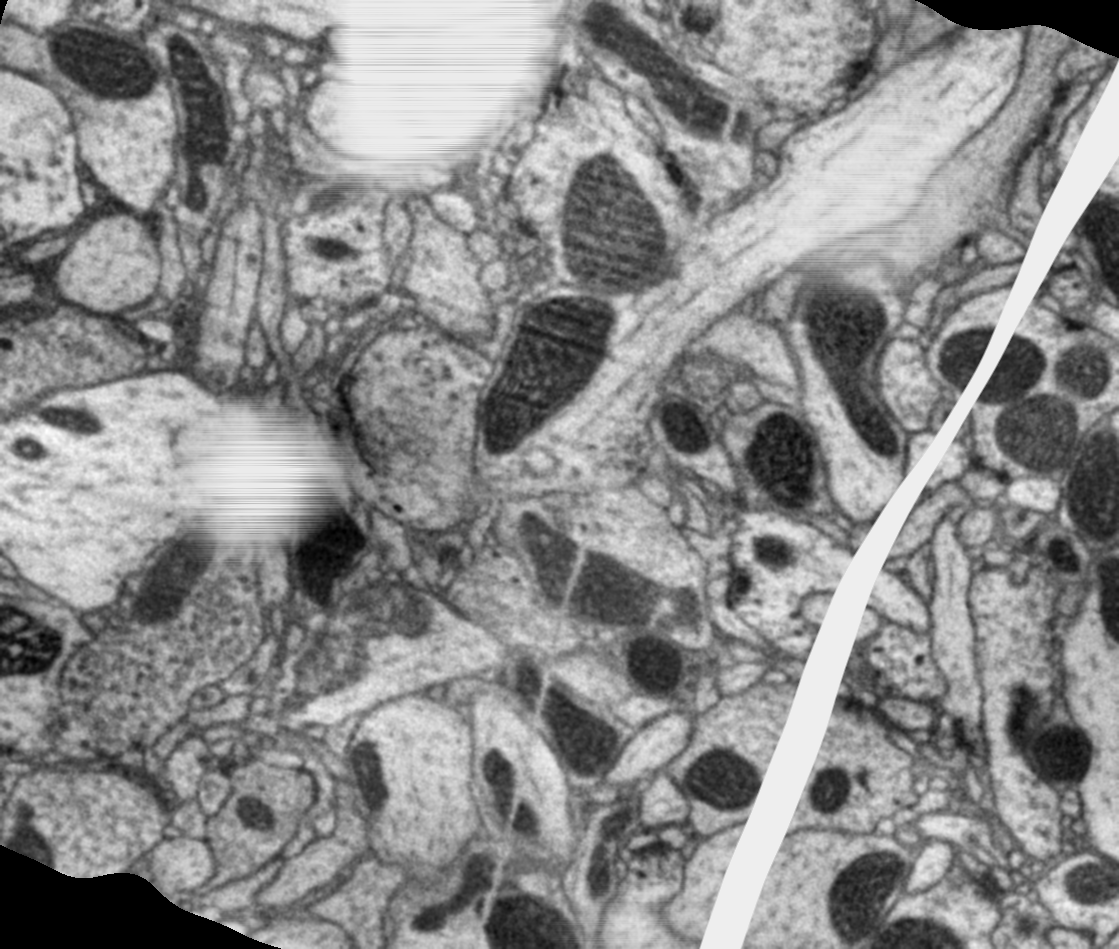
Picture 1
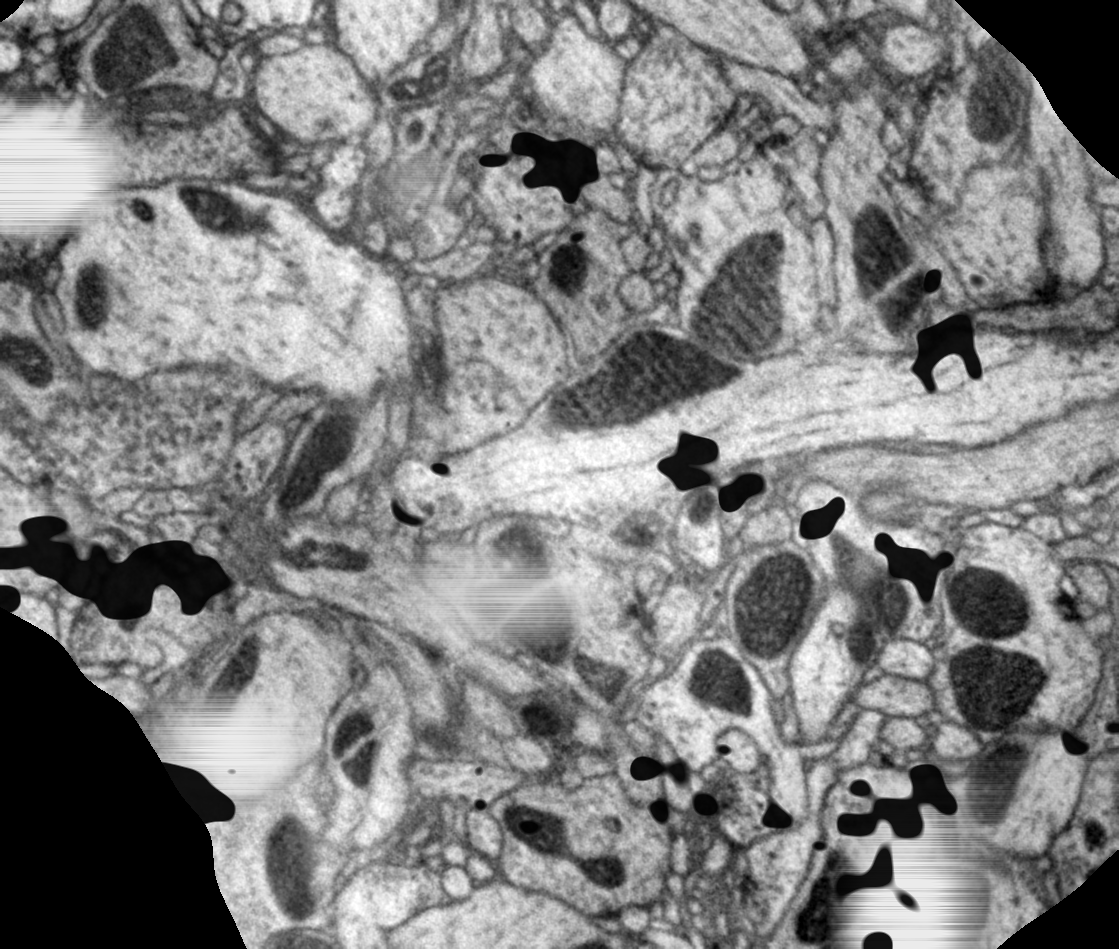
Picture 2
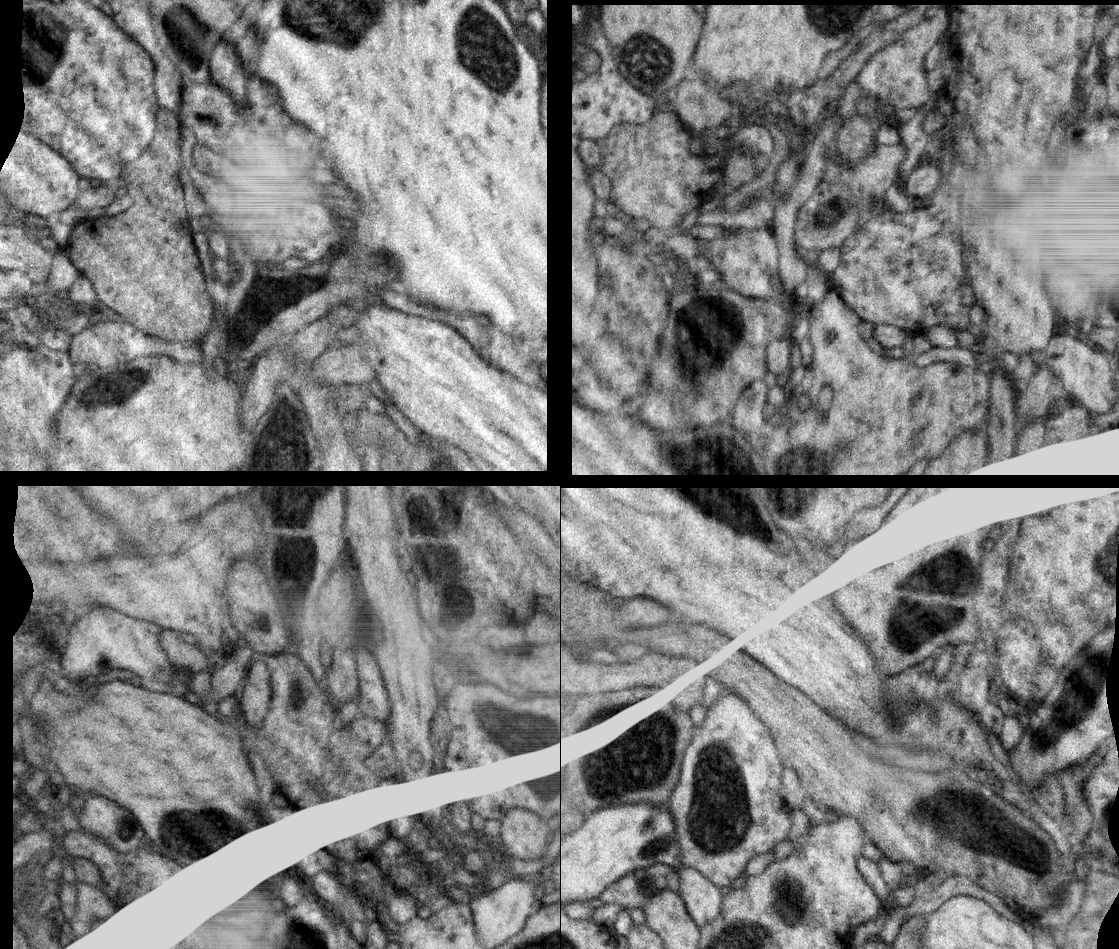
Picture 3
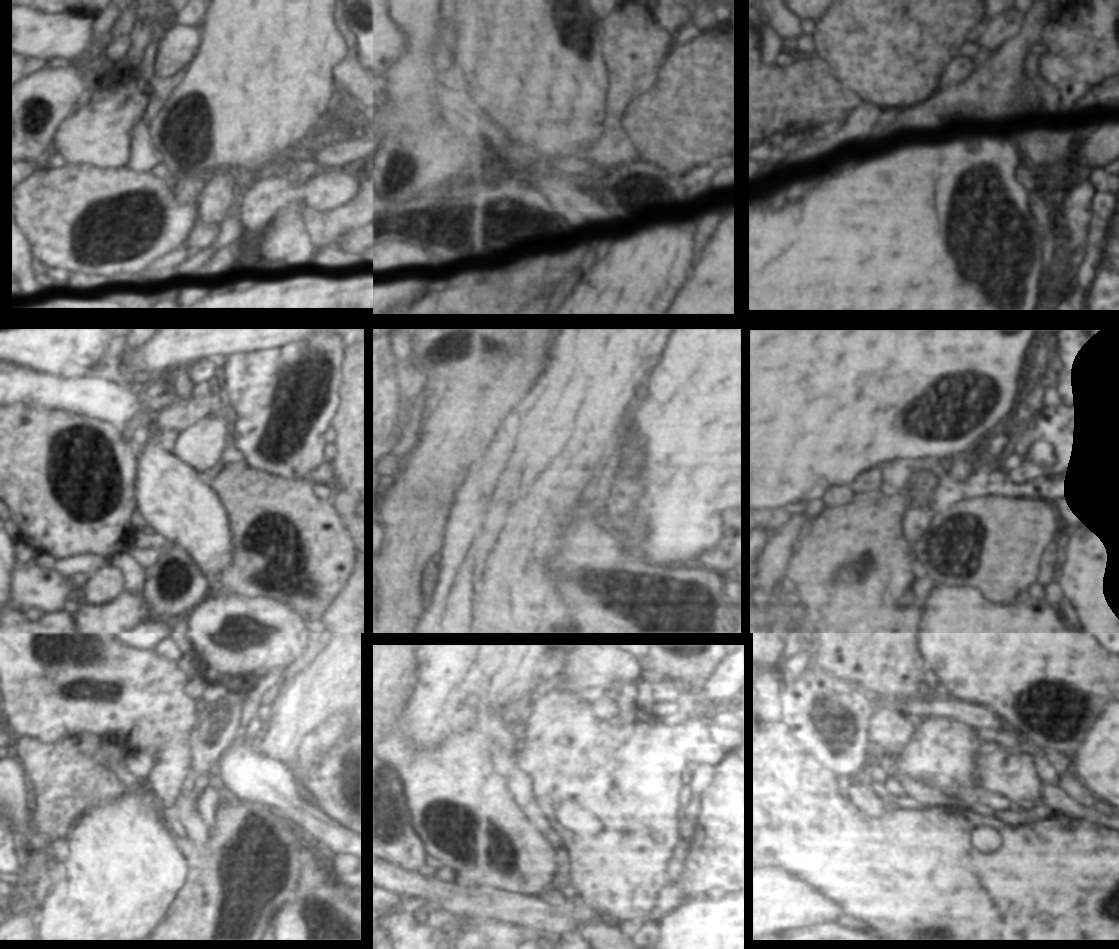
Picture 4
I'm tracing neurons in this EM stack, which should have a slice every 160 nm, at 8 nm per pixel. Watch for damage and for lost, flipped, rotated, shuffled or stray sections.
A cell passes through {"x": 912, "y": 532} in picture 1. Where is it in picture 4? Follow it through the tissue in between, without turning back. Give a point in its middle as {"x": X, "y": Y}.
{"x": 109, "y": 621}

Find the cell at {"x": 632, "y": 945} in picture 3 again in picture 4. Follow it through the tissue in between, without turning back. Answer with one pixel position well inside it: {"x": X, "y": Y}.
{"x": 104, "y": 584}

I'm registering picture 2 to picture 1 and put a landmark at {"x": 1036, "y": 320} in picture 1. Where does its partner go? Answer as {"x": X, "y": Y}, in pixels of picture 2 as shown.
{"x": 1042, "y": 582}

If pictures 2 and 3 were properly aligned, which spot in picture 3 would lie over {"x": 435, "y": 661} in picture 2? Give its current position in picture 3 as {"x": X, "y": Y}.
{"x": 346, "y": 519}

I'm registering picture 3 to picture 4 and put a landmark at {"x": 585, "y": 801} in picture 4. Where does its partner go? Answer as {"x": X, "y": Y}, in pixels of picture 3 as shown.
{"x": 883, "y": 448}

